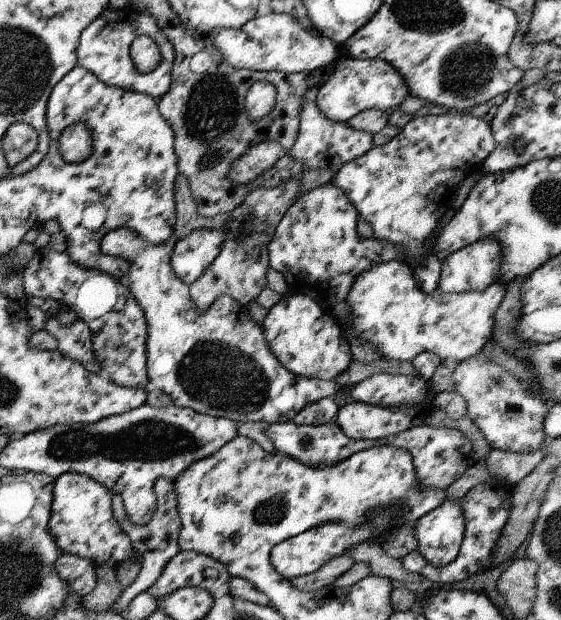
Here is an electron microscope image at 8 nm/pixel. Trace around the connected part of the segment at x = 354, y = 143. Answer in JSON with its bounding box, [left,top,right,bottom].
[289,86,373,170]

